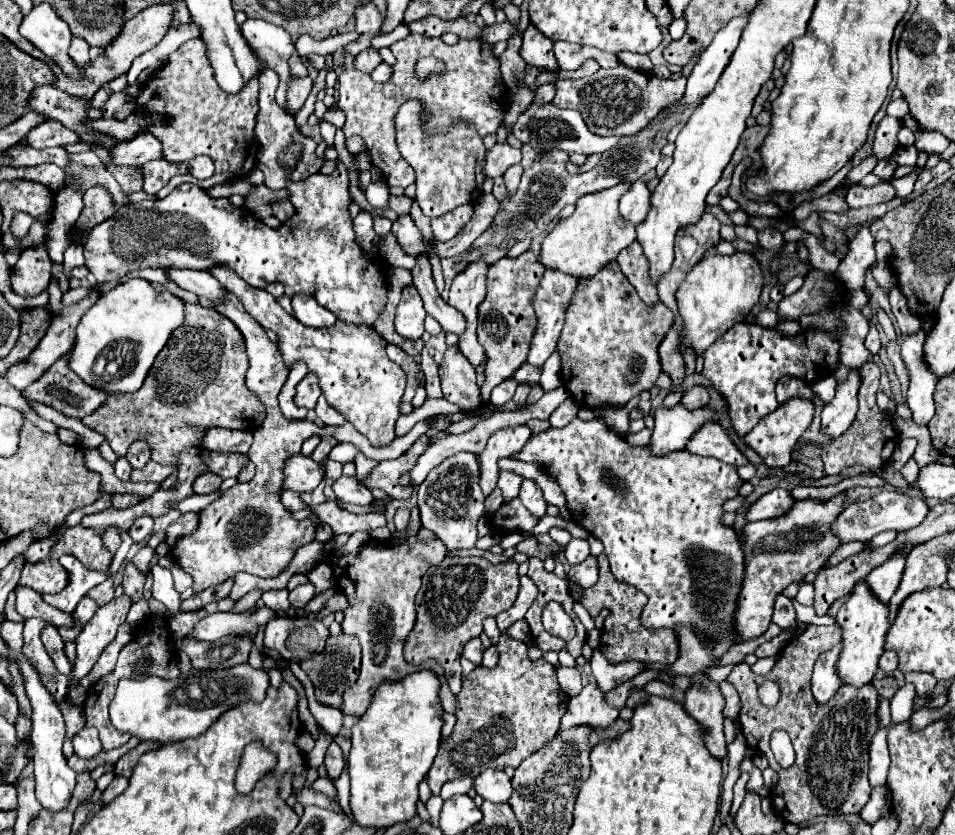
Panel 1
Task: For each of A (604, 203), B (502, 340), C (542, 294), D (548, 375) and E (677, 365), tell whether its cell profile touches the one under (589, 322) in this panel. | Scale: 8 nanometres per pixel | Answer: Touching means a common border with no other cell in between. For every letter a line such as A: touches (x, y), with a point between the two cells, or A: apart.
A: touches (598, 271)
B: apart
C: touches (565, 314)
D: touches (561, 366)
E: touches (659, 346)

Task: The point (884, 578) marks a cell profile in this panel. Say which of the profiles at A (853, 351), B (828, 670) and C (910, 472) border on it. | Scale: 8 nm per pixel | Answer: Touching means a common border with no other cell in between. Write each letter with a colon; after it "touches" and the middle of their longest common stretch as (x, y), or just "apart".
A: apart
B: apart
C: apart

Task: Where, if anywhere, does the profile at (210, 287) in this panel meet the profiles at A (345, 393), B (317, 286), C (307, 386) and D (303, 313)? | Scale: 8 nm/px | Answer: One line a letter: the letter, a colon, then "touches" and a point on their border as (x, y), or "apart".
A: touches (217, 281)
B: touches (188, 268)
C: apart
D: apart

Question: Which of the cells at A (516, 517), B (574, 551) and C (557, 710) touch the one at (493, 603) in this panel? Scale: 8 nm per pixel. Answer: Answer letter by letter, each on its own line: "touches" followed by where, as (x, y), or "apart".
A: apart
B: apart
C: touches (514, 601)

